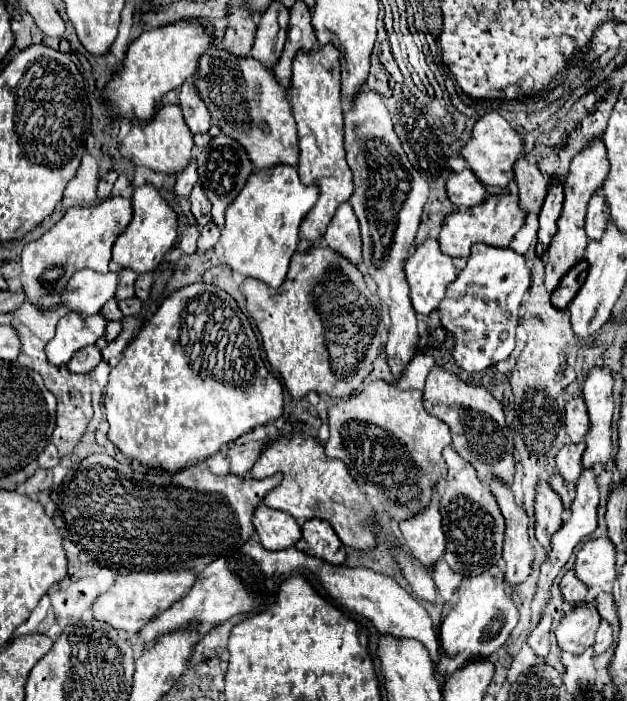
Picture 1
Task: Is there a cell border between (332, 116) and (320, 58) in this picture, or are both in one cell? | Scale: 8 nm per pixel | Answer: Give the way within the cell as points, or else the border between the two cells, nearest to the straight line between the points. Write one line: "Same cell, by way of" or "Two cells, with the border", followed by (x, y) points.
Same cell, by way of (315, 99)

